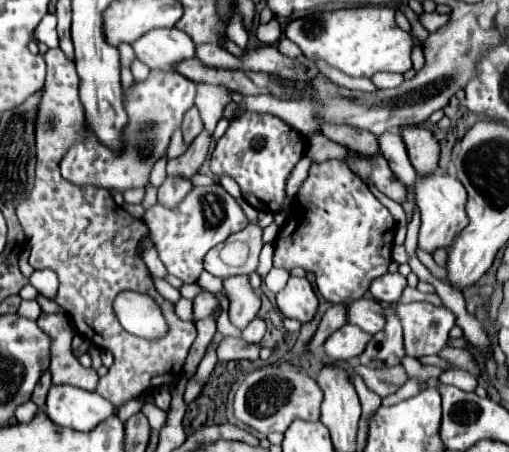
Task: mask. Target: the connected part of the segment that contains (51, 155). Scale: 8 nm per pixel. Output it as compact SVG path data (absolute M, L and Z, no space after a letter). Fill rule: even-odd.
M59 48L49 50L45 62L47 80L41 110L37 114L37 178L29 198L17 206L17 218L31 244L29 264L51 268L59 276L59 290L53 302L65 310L81 336L113 354L115 362L107 376L99 378L95 392L109 400L117 410L127 400L147 394L151 388L169 386L175 376L183 372L197 330L193 322L179 320L173 312L173 304L163 300L153 288L149 270L139 256L139 244L149 234L145 222L129 216L113 202L111 194L105 194L105 190L93 190L93 186L81 190L79 186L69 186L69 182L61 178L59 160L83 130L85 112L79 100L79 76L75 64L69 62ZM125 290L147 294L159 304L169 326L163 338L145 340L131 336L121 328L113 310L113 300Z

